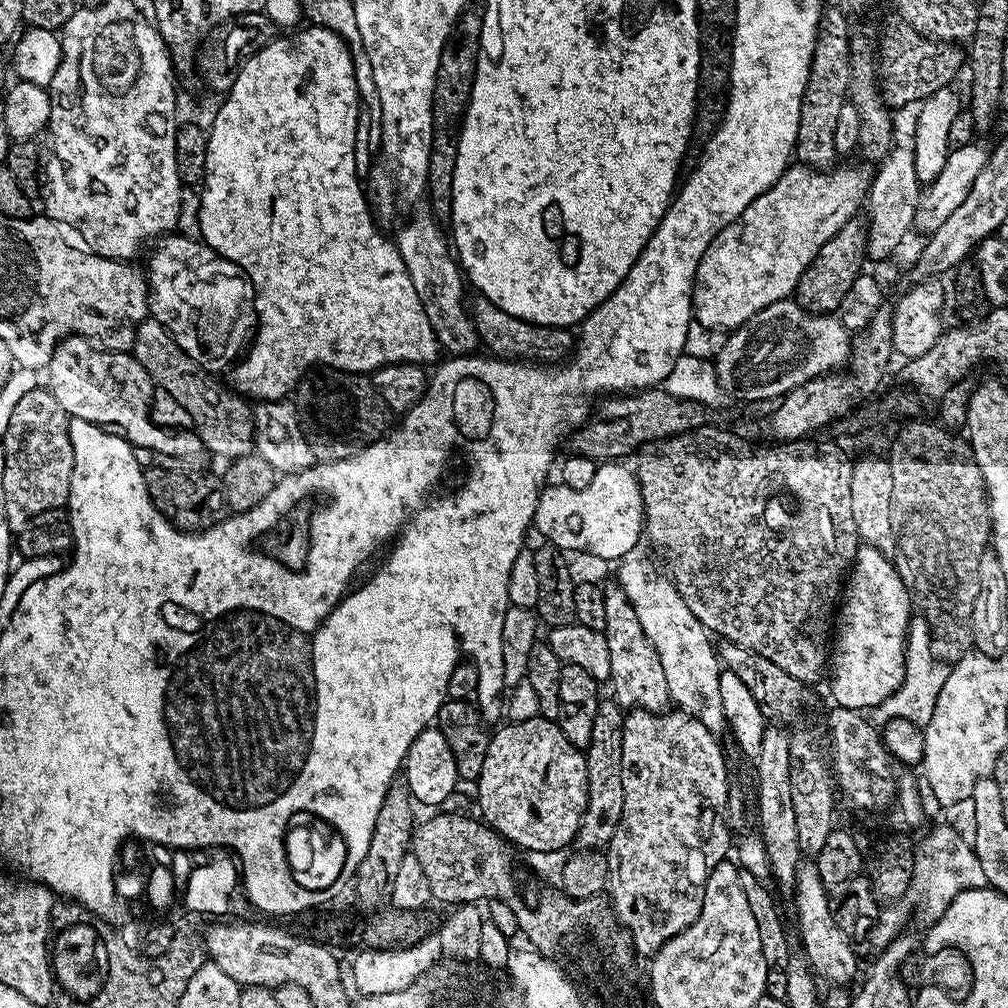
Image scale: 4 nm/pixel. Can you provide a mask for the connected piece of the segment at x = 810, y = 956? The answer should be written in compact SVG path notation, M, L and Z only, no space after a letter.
M801 861L796 868L796 882L794 886L794 904L798 920L798 932L802 942L801 951L813 973L822 979L842 985L856 974L858 964L853 948L847 940L847 933L836 924L832 911L829 908L828 889L818 874L815 861Z

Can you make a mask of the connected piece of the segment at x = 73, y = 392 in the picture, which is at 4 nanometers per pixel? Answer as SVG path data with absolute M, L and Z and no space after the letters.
M67 336L60 340L58 346L51 355L51 360L46 369L48 375L48 389L58 400L65 413L70 418L78 417L92 424L117 424L125 429L125 439L132 446L148 448L161 454L161 457L178 457L183 460L189 460L190 457L203 453L204 447L201 438L190 428L186 430L172 430L156 424L150 418L150 406L156 395L156 387L140 362L128 352L112 352L108 349L102 349L95 346L84 336Z

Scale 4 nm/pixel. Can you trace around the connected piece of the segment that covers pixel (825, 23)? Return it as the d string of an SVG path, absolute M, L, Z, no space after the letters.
M840 9L823 17L817 28L815 50L811 60L811 74L808 76L806 90L803 92L802 108L799 110L798 138L795 157L797 161L813 170L826 170L838 158L834 146L835 127L838 126L842 106L848 102L849 80L852 72L852 51L849 19Z

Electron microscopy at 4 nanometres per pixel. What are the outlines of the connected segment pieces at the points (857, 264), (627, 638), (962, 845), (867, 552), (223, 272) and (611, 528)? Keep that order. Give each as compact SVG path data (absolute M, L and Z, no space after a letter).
M857 214L849 218L846 226L830 238L814 254L810 266L798 278L798 286L794 293L794 299L804 309L813 314L836 314L839 304L849 294L854 280L865 271L866 253L868 251L868 225L863 215Z
M612 586L605 591L606 626L604 637L610 650L610 685L611 695L617 704L625 710L641 708L647 712L664 714L669 711L668 687L666 674L662 674L662 662L654 650L652 643L642 630L642 622L634 614L634 606L621 592L619 587Z
M942 824L932 829L914 850L911 893L916 894L918 904L929 925L936 924L949 908L950 902L966 889L987 887L982 864L969 839L954 828Z
M867 546L857 550L842 600L834 628L834 663L830 668L832 696L839 707L871 710L893 696L904 680L904 650L910 627L908 615L914 612L912 601L896 573L895 563L885 553Z
M165 235L157 243L161 244L156 253L148 260L146 279L150 316L172 335L194 362L216 374L219 368L227 369L241 355L257 323L256 291L234 262L220 256L199 239L176 235Z
M604 462L597 467L594 482L582 490L570 490L565 484L557 483L556 488L545 487L540 493L540 501L536 507L534 521L535 531L544 535L547 543L554 545L565 554L572 552L589 552L600 560L619 561L627 557L636 548L636 543L642 540L642 533L646 528L644 518L644 499L640 493L640 484L636 481L635 471L628 468L624 462Z

